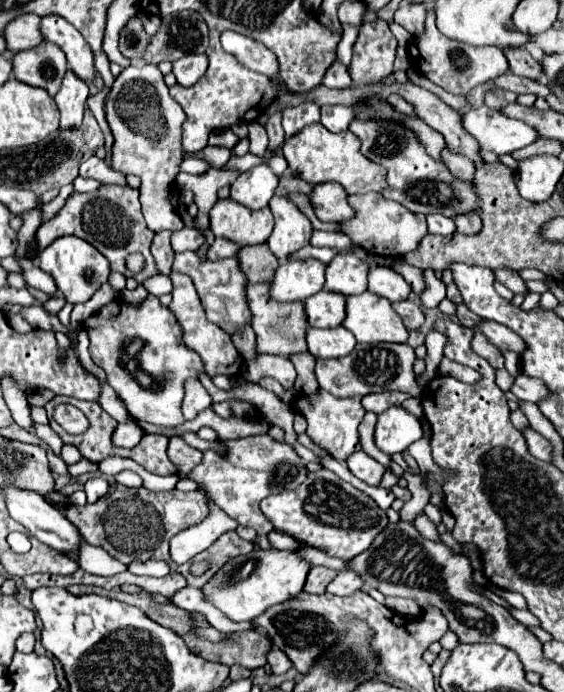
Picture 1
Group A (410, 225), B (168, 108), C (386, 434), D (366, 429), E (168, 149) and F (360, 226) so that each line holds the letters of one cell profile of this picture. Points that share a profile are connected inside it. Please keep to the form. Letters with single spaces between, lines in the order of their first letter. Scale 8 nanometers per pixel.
A F
B E
C
D

